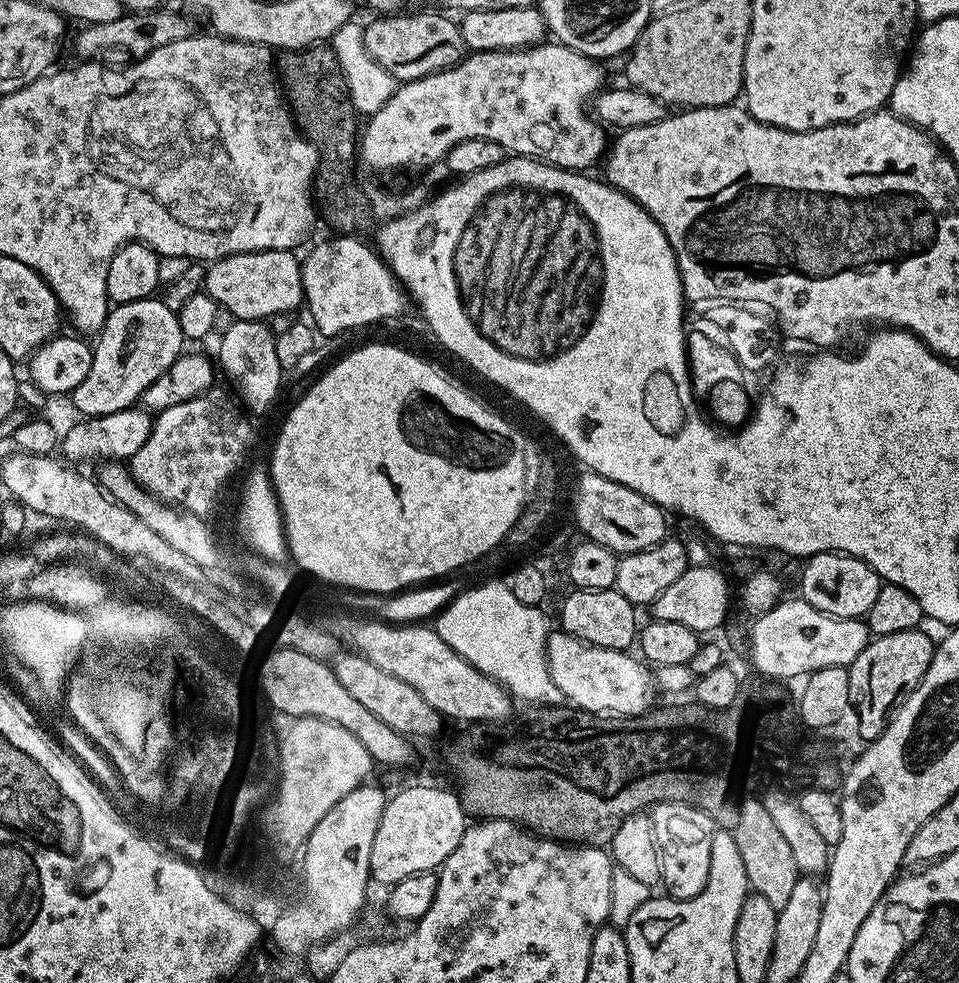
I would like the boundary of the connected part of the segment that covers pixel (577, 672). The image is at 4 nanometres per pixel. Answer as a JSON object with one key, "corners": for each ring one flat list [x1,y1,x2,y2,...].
{"corners":[[563,630,549,631,547,651,550,678,562,690,565,701,581,712,640,716,657,703,653,669,643,659,632,657,631,651,594,646]]}

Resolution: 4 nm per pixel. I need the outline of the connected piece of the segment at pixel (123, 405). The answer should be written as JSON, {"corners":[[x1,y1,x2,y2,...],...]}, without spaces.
{"corners":[[163,299,117,303,95,337,90,374,86,374,82,386,72,391,70,401,84,418,114,414,133,407,143,397,146,386,165,370,170,370,185,348,180,317,164,304]]}

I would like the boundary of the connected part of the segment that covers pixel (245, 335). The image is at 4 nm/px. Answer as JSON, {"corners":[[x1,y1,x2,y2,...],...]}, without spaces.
{"corners":[[233,319,231,323,232,325,220,336,219,371,232,383,231,391,235,399,249,413,268,412,280,392,280,375,282,375,276,349,276,335,263,320]]}

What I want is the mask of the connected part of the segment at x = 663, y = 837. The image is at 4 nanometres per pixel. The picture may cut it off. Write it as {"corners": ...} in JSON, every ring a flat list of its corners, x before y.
{"corners":[[678,802,652,805,650,819,660,855,663,891,674,900,694,898,706,886,706,878,710,874,710,842,714,821,702,810]]}

